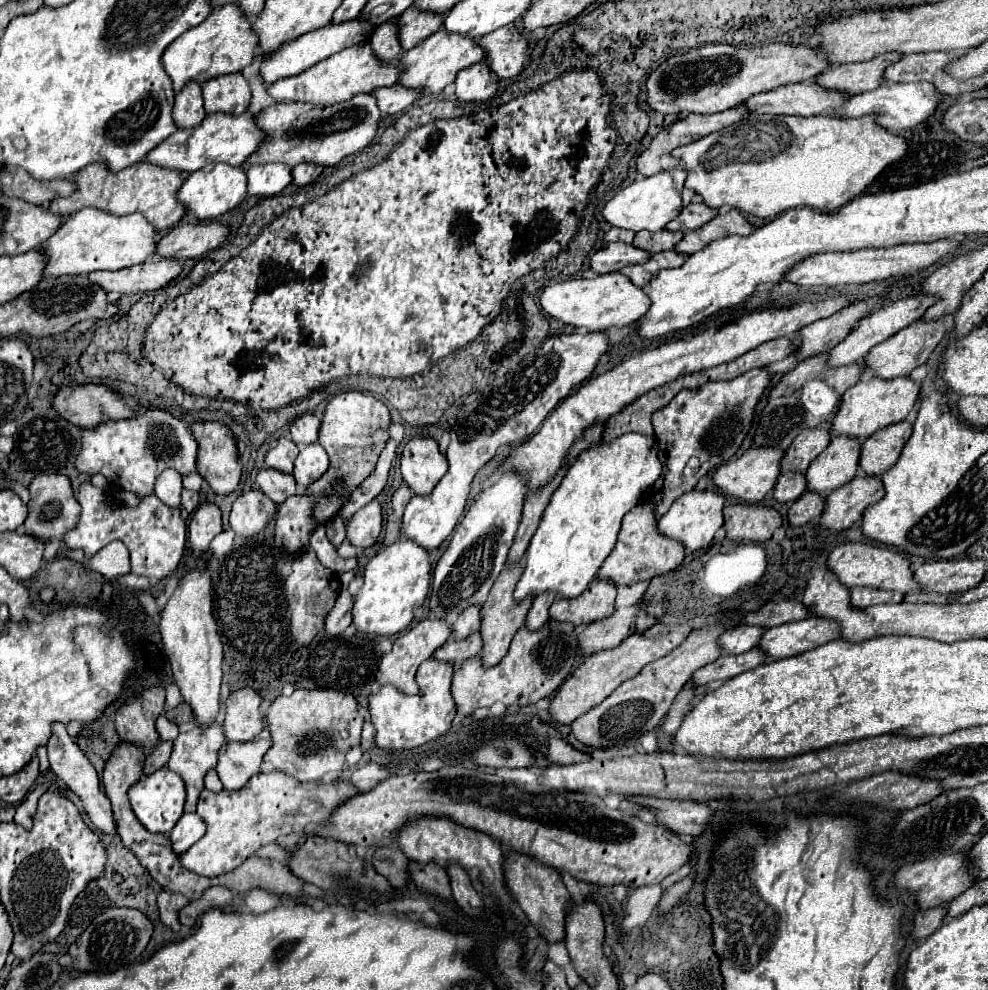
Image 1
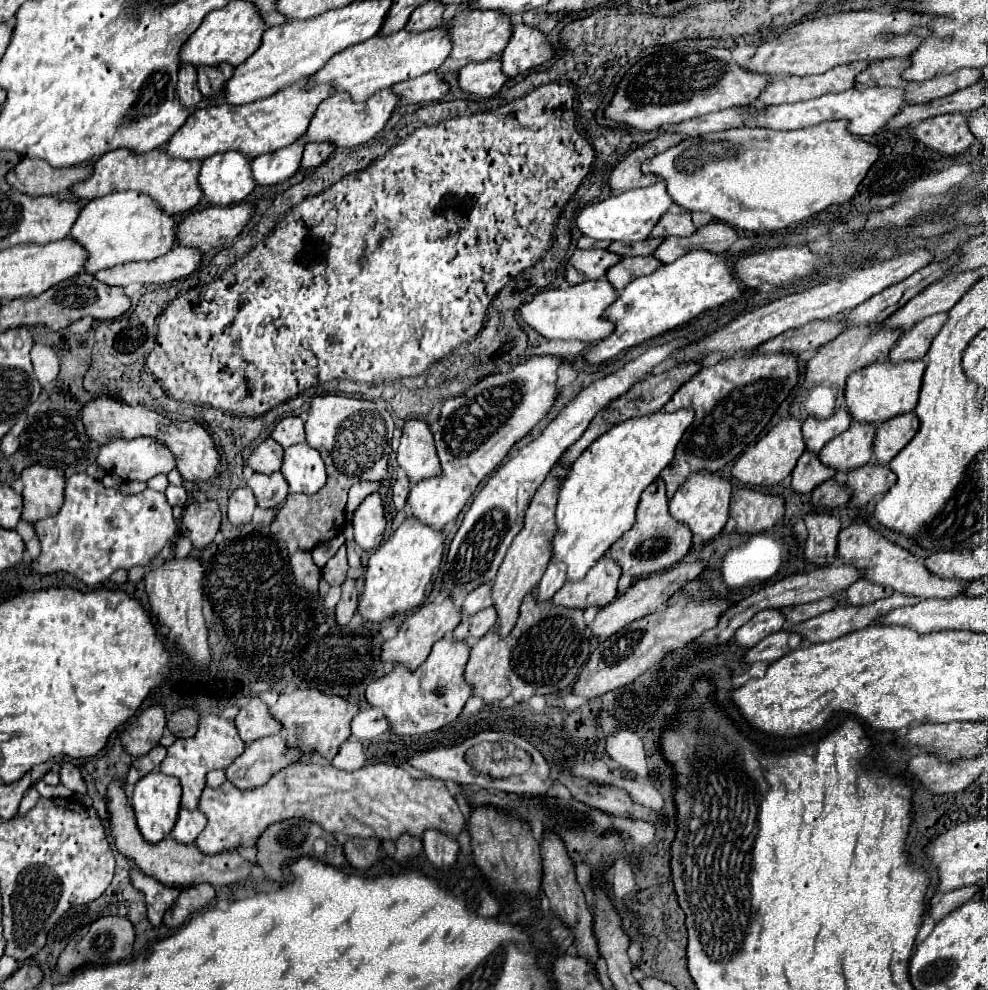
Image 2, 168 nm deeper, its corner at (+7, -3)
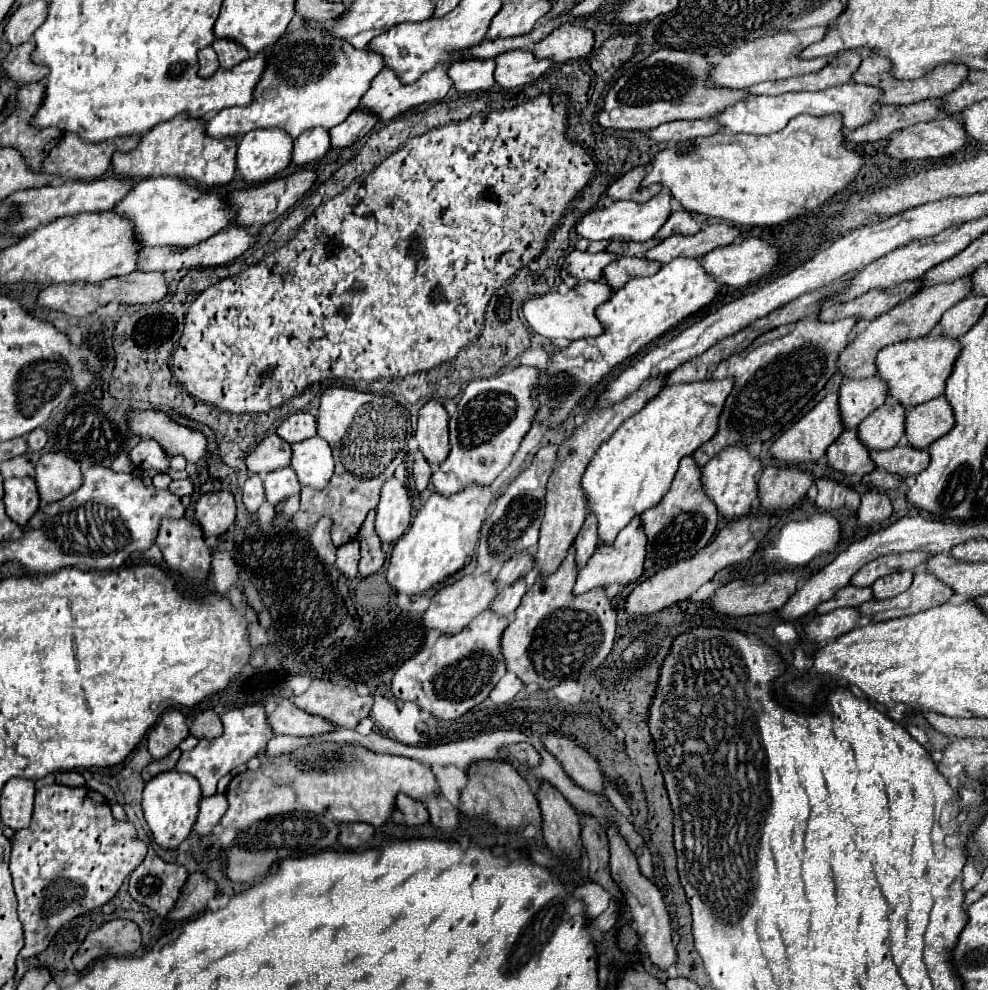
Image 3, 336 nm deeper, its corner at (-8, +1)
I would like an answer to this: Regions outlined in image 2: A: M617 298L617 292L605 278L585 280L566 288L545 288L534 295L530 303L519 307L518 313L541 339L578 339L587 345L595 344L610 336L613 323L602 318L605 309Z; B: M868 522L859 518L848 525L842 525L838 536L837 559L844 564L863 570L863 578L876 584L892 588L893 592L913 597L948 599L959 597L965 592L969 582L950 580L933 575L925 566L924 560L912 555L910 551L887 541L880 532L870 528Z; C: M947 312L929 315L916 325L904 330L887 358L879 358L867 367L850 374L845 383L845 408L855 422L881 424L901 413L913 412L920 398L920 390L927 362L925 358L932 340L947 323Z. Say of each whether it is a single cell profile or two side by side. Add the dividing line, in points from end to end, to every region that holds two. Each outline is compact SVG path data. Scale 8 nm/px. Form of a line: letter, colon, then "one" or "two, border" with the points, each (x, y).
A: one
B: one
C: two, border (887, 357), (892, 362), (911, 361), (915, 358), (924, 360)

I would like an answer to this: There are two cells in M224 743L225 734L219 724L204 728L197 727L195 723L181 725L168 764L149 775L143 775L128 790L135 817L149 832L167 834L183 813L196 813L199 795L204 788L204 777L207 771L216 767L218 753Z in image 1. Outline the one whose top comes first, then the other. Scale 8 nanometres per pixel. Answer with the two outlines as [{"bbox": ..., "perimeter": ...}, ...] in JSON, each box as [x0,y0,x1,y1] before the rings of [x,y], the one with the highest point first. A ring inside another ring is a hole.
[{"bbox":[167,723,226,813],"perimeter":[[[186,723],[181,725],[180,734],[174,741],[173,750],[167,766],[173,772],[179,774],[186,789],[186,802],[184,804],[184,813],[196,813],[196,805],[200,792],[204,788],[204,777],[207,771],[214,769],[218,762],[218,753],[226,743],[223,728],[219,724],[213,724],[211,727],[197,727],[195,723]]]},{"bbox":[128,765,186,834],"perimeter":[[[165,765],[149,775],[143,775],[129,788],[128,797],[135,817],[149,832],[167,834],[184,813],[186,789],[181,776]]]}]

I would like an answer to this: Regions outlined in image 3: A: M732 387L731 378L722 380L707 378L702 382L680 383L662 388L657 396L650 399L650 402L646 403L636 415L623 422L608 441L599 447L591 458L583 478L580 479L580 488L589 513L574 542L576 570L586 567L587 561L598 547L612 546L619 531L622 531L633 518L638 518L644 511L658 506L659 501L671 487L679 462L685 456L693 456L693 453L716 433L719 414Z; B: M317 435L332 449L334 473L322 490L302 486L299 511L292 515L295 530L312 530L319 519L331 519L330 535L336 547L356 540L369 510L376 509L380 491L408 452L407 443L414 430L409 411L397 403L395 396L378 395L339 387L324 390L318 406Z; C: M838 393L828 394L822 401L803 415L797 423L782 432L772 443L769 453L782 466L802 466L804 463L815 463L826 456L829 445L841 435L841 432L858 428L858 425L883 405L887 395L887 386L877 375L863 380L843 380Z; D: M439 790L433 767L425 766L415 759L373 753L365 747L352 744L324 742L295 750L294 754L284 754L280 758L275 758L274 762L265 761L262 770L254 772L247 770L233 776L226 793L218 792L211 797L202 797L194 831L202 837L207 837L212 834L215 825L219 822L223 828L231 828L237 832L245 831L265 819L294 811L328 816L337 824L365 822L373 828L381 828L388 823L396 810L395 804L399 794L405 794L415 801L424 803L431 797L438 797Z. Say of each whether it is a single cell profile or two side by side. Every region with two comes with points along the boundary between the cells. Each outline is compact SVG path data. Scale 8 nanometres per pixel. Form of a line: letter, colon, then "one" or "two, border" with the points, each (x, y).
A: two, border (589, 512), (595, 520), (597, 547)
B: one
C: two, border (837, 393), (839, 422), (844, 429)
D: two, border (224, 793), (227, 807), (220, 821)

